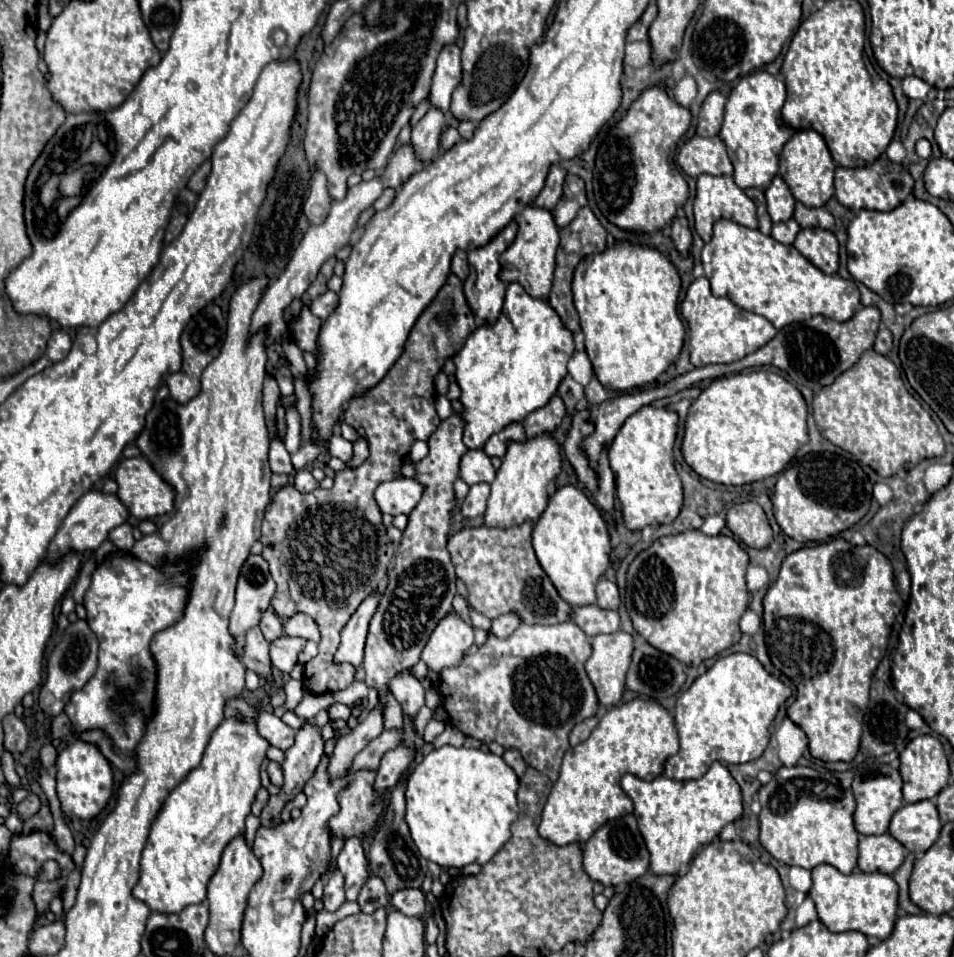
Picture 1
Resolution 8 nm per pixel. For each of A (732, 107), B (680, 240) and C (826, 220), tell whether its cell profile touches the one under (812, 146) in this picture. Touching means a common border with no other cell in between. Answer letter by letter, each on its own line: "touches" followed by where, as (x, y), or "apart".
A: touches (781, 152)
B: apart
C: touches (809, 206)

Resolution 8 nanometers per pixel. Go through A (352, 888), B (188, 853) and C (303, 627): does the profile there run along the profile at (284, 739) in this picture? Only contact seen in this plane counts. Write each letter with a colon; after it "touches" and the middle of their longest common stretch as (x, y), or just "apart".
A: apart
B: touches (259, 733)
C: apart

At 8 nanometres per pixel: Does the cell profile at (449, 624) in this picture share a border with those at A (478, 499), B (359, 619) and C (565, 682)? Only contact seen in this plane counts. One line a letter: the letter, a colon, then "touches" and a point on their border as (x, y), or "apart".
A: apart
B: apart
C: touches (451, 667)

